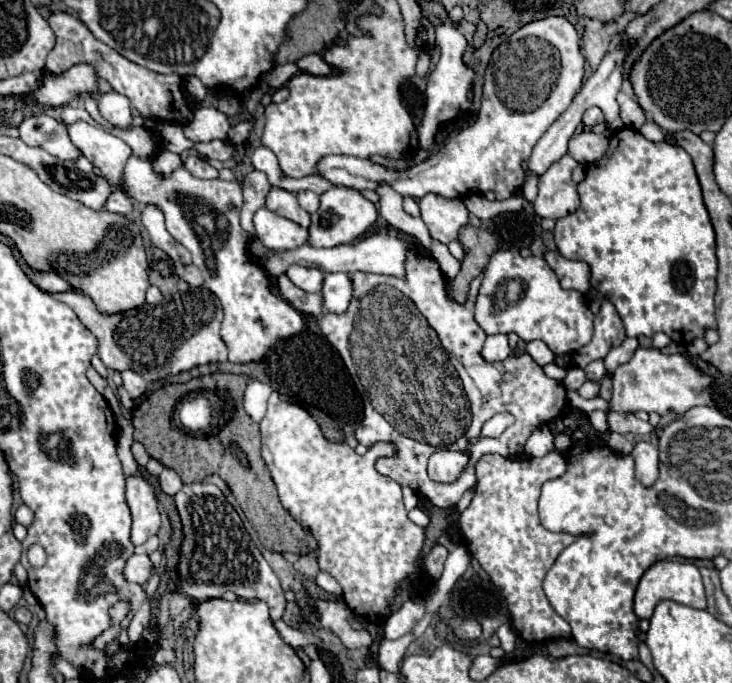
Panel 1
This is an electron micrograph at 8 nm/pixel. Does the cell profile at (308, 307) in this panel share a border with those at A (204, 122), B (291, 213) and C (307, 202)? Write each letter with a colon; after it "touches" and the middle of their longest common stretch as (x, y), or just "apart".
A: apart
B: apart
C: apart

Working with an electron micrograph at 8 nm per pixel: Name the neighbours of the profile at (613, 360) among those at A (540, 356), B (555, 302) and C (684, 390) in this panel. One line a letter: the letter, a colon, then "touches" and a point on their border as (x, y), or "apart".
A: apart
B: apart
C: touches (625, 361)

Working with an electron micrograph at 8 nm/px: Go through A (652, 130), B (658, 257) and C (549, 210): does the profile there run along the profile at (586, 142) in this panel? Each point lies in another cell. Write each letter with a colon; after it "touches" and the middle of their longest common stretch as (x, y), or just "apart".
A: apart
B: touches (603, 155)
C: touches (573, 158)

